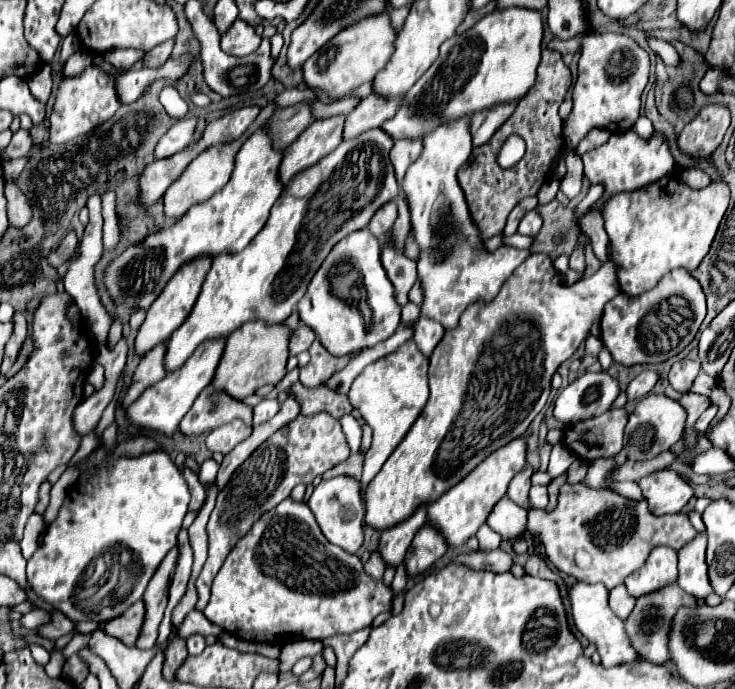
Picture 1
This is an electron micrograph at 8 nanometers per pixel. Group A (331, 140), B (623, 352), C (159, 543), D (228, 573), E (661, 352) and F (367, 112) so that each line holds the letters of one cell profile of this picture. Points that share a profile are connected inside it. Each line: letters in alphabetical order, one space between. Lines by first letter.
A
B E
C
D
F

